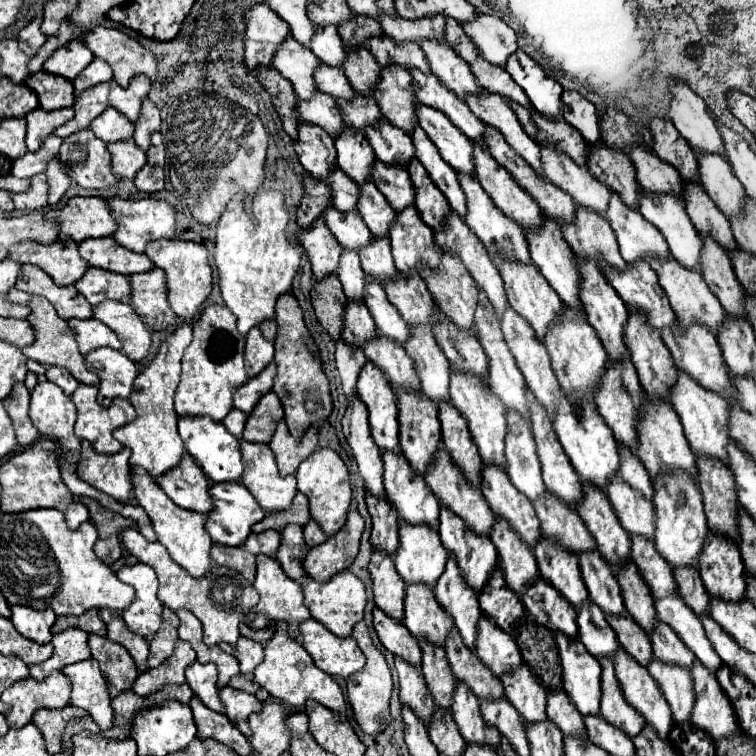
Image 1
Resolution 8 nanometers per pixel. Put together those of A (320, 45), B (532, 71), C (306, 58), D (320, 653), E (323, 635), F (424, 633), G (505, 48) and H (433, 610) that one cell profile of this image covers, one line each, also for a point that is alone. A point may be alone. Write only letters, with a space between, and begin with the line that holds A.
A
B
C
D E
F H
G

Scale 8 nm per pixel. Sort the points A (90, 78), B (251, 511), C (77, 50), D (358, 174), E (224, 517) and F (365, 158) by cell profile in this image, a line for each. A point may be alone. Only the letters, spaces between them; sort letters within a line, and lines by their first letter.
A
B E
C
D F

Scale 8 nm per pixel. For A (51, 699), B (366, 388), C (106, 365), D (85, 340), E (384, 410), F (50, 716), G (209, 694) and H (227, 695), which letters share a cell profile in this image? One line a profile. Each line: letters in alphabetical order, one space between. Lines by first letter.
A
B E
C
D
F
G
H

